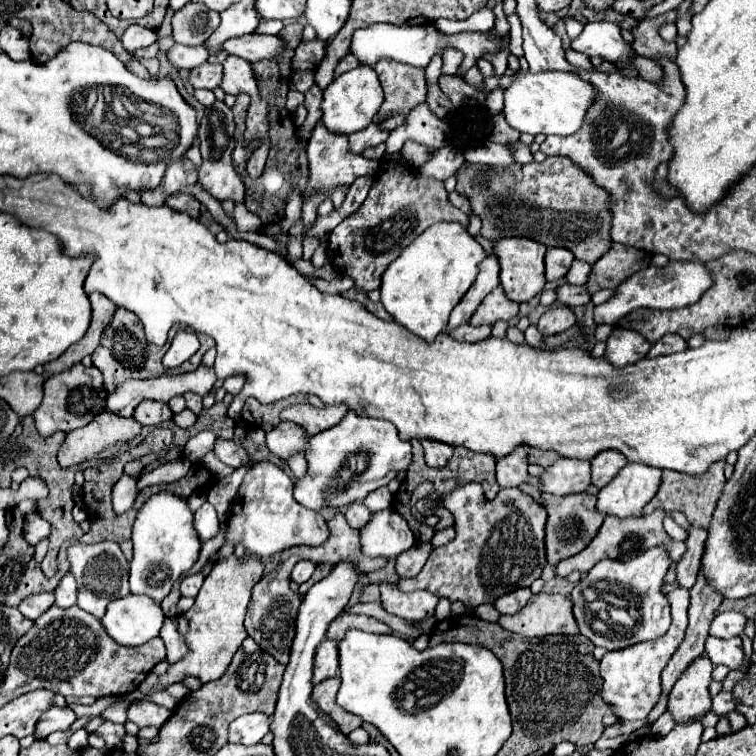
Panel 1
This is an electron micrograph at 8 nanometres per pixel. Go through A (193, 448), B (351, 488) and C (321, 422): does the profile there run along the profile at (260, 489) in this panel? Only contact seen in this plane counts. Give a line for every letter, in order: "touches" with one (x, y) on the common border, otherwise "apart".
A: apart
B: touches (299, 502)
C: apart

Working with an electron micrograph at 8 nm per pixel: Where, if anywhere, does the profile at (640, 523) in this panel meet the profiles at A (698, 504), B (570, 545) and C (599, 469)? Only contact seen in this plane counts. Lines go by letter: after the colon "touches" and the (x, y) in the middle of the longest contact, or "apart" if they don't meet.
A: touches (656, 509)
B: touches (584, 547)
C: apart

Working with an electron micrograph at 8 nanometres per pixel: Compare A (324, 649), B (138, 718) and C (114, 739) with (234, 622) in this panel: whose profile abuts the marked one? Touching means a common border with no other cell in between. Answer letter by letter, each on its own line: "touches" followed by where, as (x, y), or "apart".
A: apart
B: touches (131, 704)
C: touches (113, 722)

